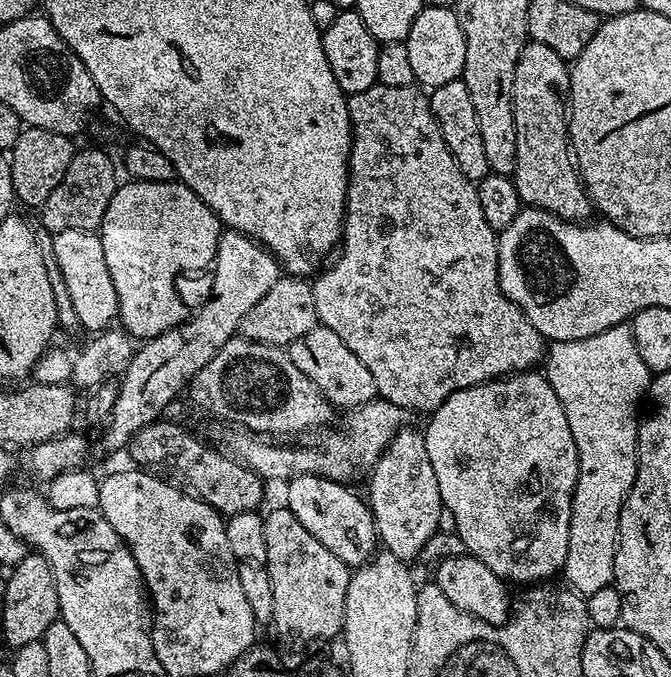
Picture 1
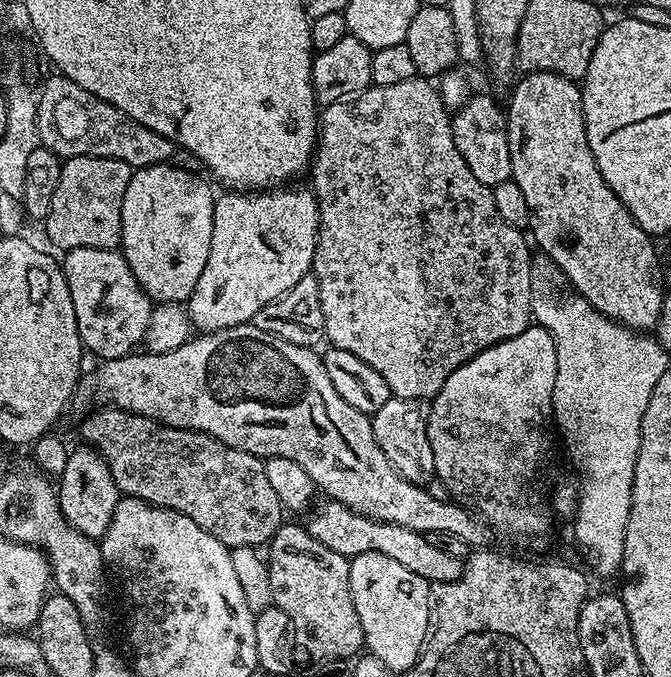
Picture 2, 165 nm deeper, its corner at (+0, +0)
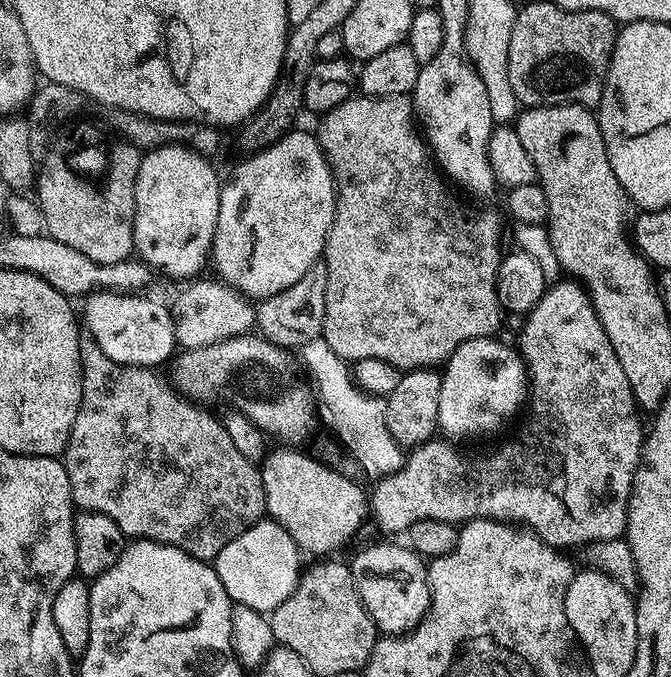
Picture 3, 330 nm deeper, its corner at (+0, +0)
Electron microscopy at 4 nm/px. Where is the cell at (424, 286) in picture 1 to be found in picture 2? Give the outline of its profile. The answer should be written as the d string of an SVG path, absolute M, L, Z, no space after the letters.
M417 74L395 86L372 84L357 96L323 105L318 116L316 151L312 154L311 172L310 187L316 193L320 215L311 275L318 278L318 294L322 294L324 335L331 347L350 350L350 354L362 358L362 362L366 362L370 370L378 370L386 386L390 386L393 396L431 401L438 390L442 390L449 374L458 370L458 366L470 362L470 358L474 358L482 350L522 334L533 323L530 298L533 249L528 249L529 241L525 233L510 226L510 222L504 221L502 214L498 214L492 190L478 182L474 174L470 174L466 158L462 158L462 154L458 154L454 146L449 109L444 107L439 87L431 79Z

